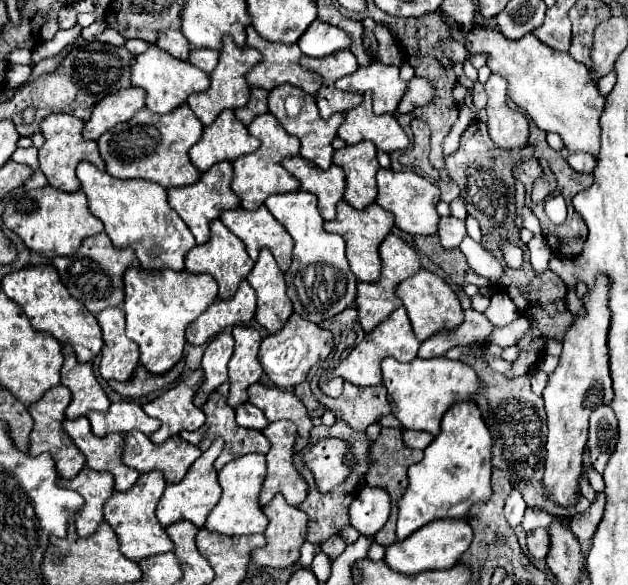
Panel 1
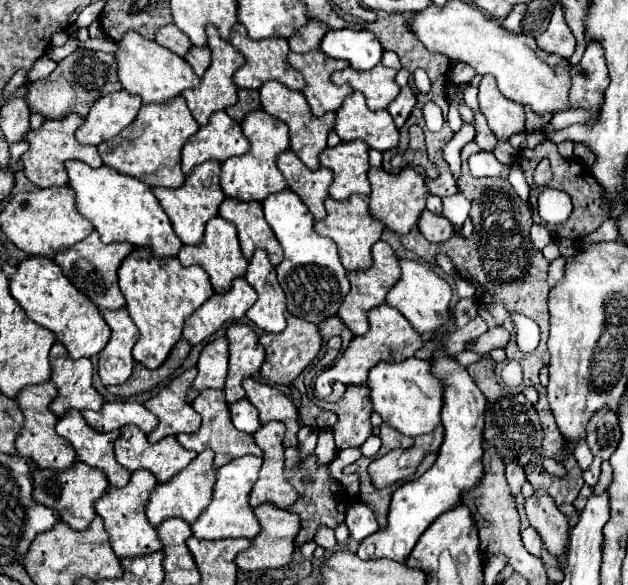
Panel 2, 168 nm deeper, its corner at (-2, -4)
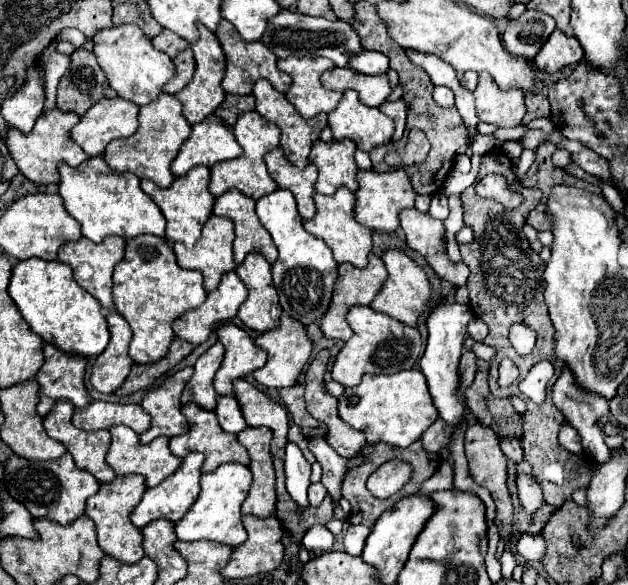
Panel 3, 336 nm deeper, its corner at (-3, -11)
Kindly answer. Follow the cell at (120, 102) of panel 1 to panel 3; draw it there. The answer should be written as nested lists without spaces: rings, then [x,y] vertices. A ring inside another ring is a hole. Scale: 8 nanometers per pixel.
[[[102,98],[72,128],[72,140],[88,154],[100,156],[116,138],[128,138],[138,128],[138,106],[126,98]]]

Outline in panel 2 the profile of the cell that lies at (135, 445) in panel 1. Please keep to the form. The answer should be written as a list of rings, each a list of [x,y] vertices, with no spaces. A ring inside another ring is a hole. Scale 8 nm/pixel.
[[[125,425],[125,429],[121,429],[121,435],[115,441],[115,459],[127,469],[127,471],[137,471],[137,469],[147,469],[155,475],[155,479],[159,483],[169,481],[169,477],[173,477],[175,473],[179,473],[183,467],[187,467],[193,457],[197,453],[195,451],[187,451],[183,449],[175,437],[165,437],[159,443],[149,443],[145,433],[141,433],[141,429],[137,429],[135,425]]]

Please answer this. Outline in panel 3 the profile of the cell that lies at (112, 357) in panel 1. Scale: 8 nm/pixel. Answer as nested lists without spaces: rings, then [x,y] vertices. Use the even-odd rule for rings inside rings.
[[[116,310],[110,312],[106,320],[108,320],[108,330],[110,330],[110,344],[94,360],[90,382],[98,392],[112,394],[122,386],[122,382],[126,380],[132,368],[132,360],[128,356],[132,330],[128,322]]]

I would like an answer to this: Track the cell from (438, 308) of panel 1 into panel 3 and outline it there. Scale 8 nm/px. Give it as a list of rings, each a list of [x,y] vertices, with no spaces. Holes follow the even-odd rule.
[[[388,250],[382,256],[382,260],[384,260],[390,276],[388,276],[382,292],[374,298],[374,302],[370,306],[382,314],[392,316],[394,320],[404,322],[406,326],[416,326],[418,320],[428,312],[428,300],[432,294],[432,286],[428,282],[426,272],[412,258],[408,258],[402,250]]]

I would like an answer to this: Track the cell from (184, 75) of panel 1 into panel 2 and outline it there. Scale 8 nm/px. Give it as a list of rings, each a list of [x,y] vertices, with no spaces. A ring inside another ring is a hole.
[[[137,31],[125,33],[125,37],[117,43],[115,51],[117,59],[117,77],[125,91],[139,95],[143,103],[163,103],[173,97],[177,97],[181,91],[195,87],[199,83],[199,77],[189,69],[189,63],[175,55],[173,51],[157,45],[155,41],[149,41],[141,37]]]

